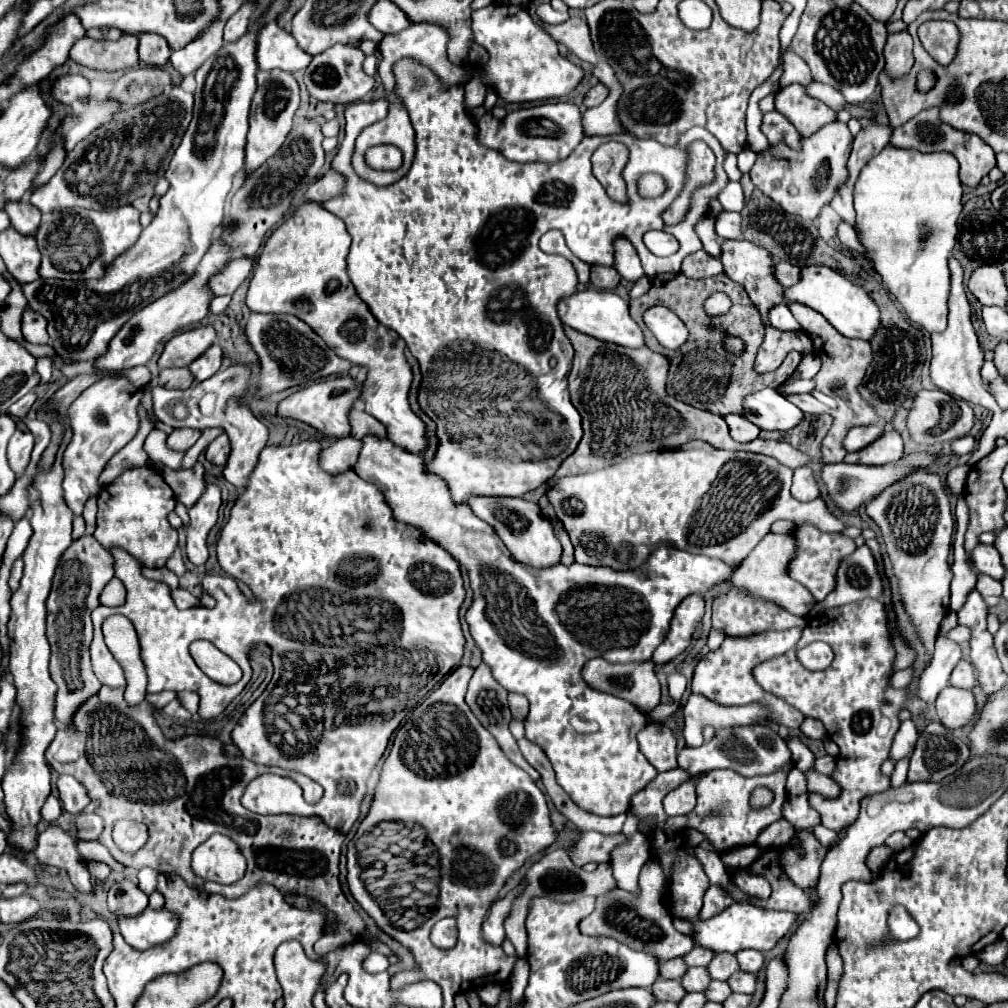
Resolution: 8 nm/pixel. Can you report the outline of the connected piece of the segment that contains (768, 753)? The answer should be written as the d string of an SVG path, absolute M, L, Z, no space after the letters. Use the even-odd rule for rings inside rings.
M753 725L753 727L735 727L735 729L719 729L717 735L699 747L699 765L691 765L691 773L701 773L705 769L733 769L745 777L755 775L771 775L783 765L791 765L791 751L787 741L775 733L769 725Z

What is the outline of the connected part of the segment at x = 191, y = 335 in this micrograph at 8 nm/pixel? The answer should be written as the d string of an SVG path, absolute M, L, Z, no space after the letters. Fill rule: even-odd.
M209 325L179 333L171 341L167 341L167 345L159 357L159 367L161 369L165 369L165 367L189 367L213 343L215 343L215 329Z

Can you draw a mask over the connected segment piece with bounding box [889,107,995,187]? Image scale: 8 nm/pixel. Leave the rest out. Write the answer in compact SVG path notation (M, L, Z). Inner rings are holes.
M935 107L925 109L923 113L917 113L915 119L911 119L911 121L895 127L893 133L891 133L891 141L889 143L895 145L895 147L919 149L923 153L931 153L931 151L947 151L947 153L953 153L957 157L959 165L961 165L959 179L967 187L977 187L981 183L981 179L995 167L995 153L991 151L991 147L985 145L973 133L963 133L963 131L953 129L951 125L943 123L939 119L939 109L935 109Z

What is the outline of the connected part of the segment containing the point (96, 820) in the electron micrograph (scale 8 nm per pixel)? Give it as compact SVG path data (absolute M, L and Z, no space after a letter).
M95 813L77 817L75 825L77 825L77 837L85 839L85 841L97 839L101 835L101 831L103 831L103 819L99 815L95 815Z

